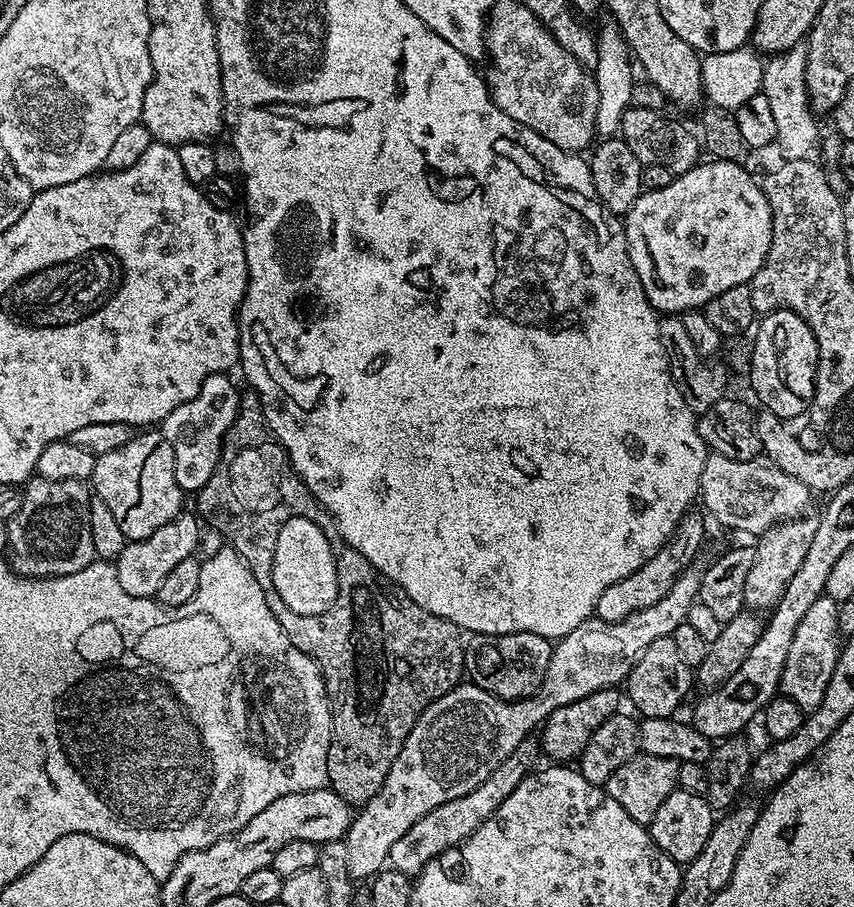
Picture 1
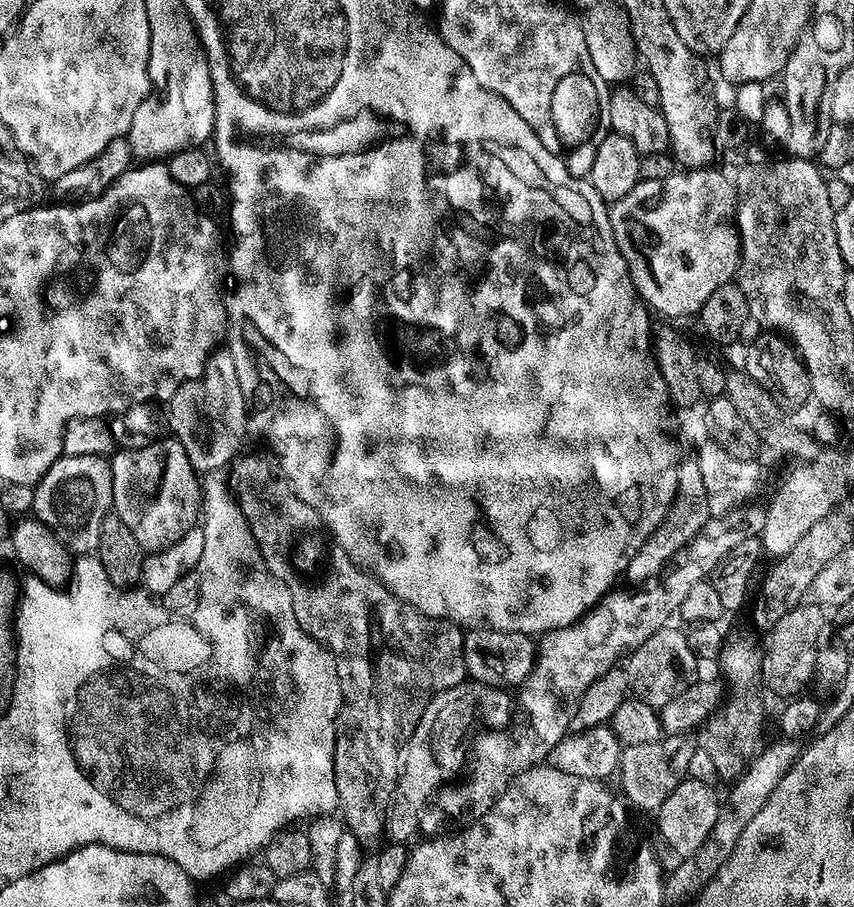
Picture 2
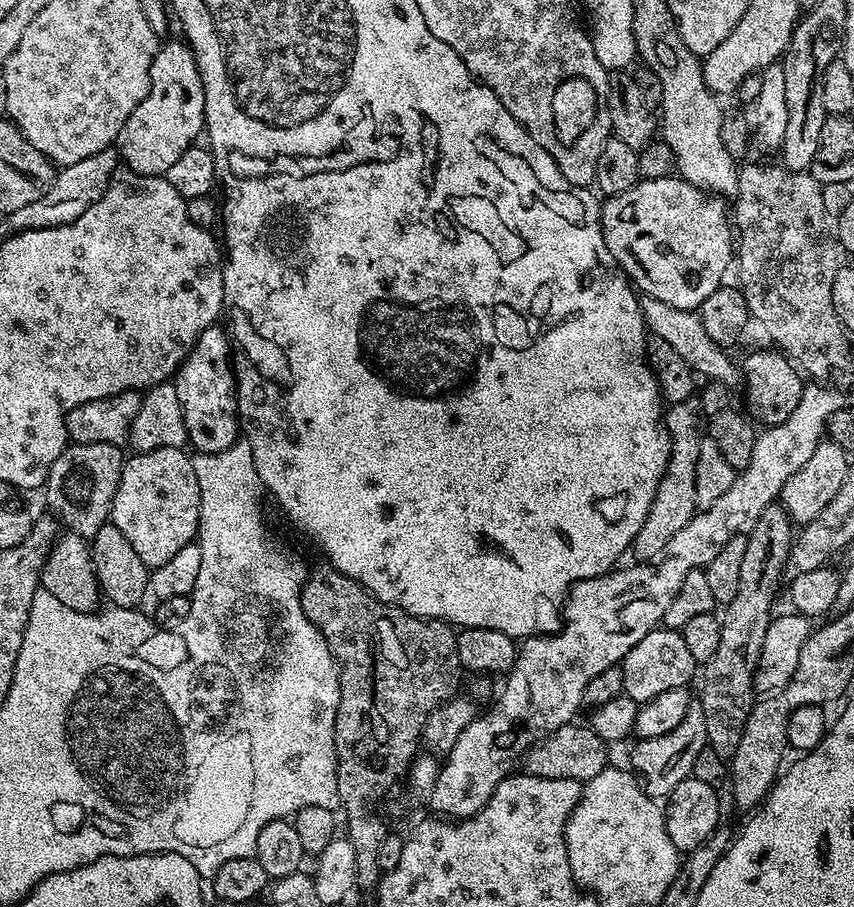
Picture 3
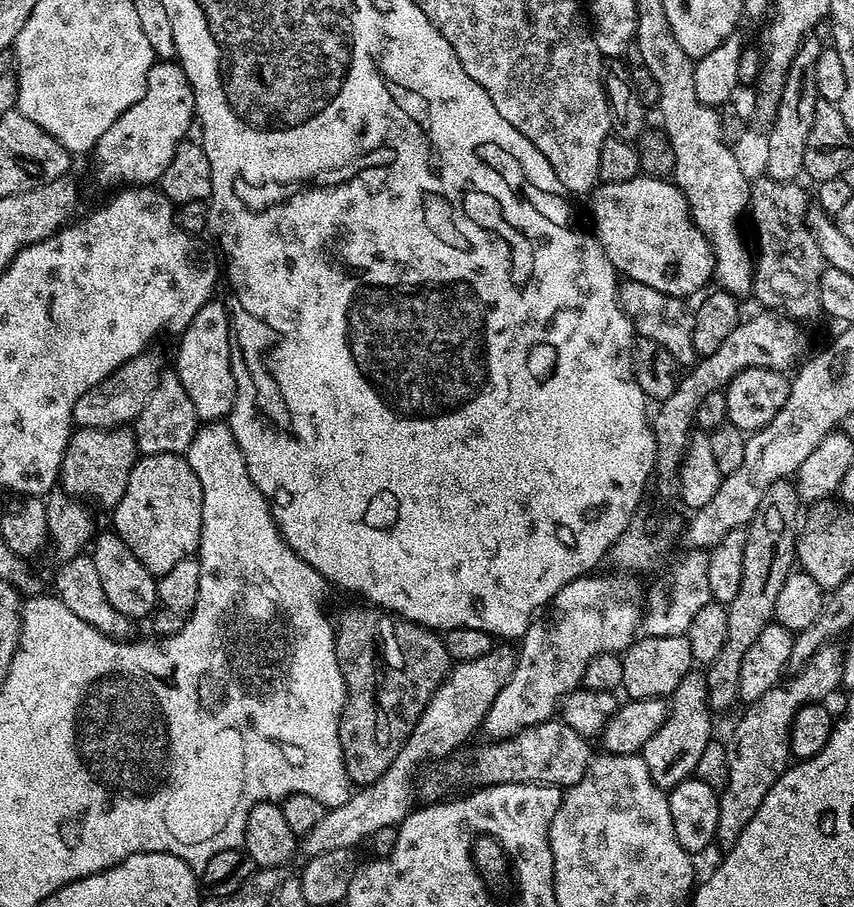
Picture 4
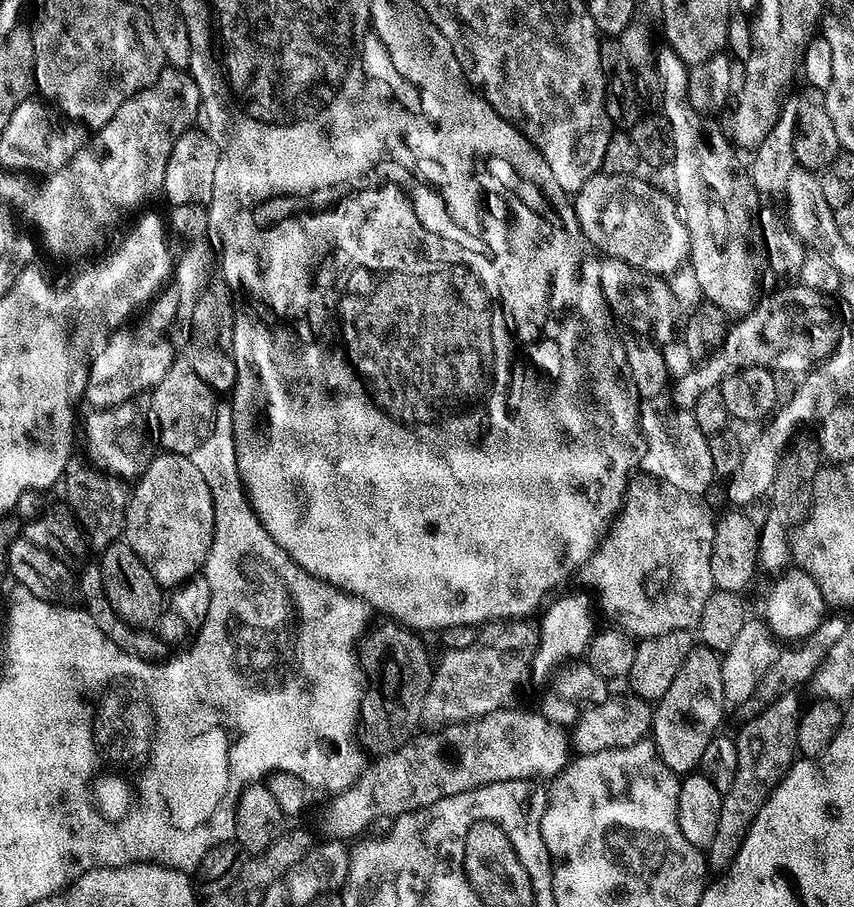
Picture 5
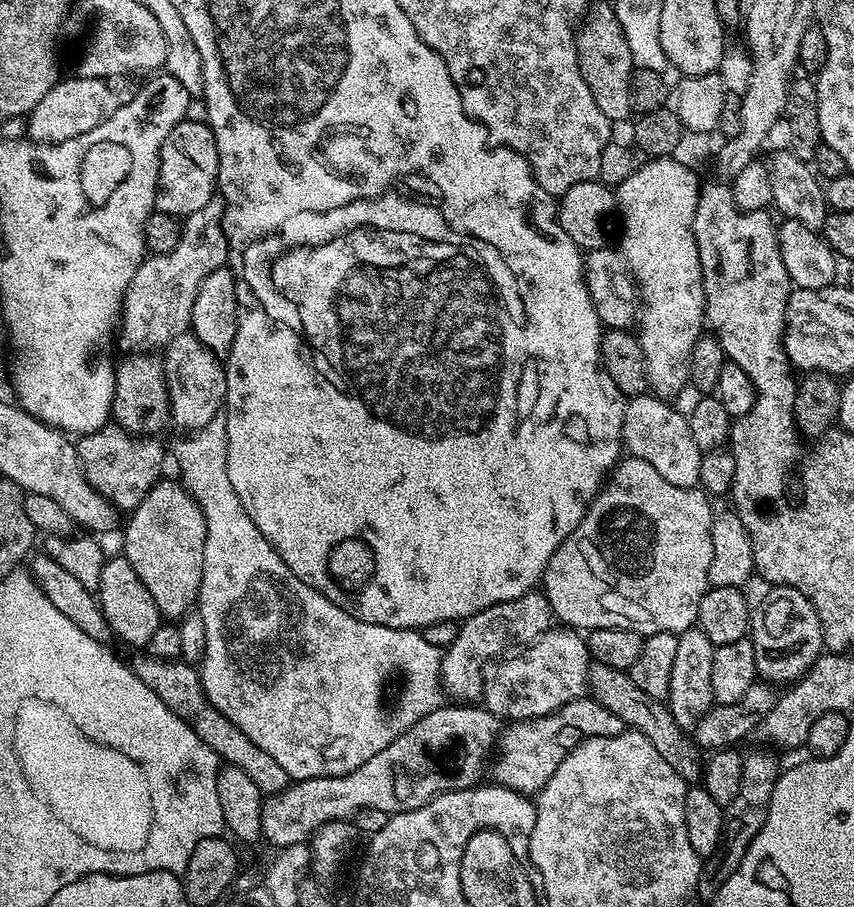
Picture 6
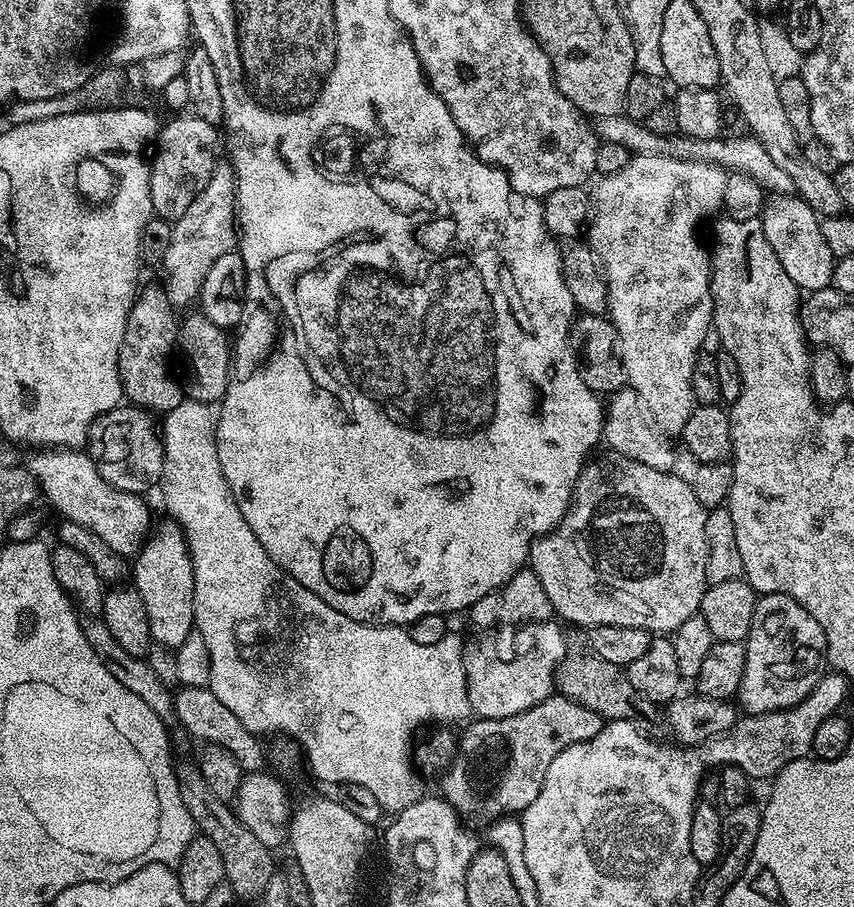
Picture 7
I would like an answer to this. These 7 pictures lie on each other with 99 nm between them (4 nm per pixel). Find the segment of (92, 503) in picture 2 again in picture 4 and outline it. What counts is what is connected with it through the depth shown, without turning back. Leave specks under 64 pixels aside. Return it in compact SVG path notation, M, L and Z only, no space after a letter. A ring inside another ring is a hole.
M131 427L97 430L76 428L68 438L66 454L60 467L59 487L69 492L68 496L81 501L93 500L107 510L115 509L128 485L130 470L136 465L138 449Z

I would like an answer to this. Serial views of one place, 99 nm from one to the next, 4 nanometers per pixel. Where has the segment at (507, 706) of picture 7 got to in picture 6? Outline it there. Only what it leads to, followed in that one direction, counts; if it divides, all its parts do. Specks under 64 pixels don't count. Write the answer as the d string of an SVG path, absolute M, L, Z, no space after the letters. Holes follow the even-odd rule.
M567 626L556 630L549 630L541 634L539 638L527 645L525 656L516 656L513 660L508 660L505 664L497 663L490 675L484 682L484 695L482 697L483 707L492 712L504 722L515 722L518 720L537 720L540 716L545 716L551 712L559 710L563 704L569 704L581 699L588 683L588 665L590 657L585 637L579 631Z

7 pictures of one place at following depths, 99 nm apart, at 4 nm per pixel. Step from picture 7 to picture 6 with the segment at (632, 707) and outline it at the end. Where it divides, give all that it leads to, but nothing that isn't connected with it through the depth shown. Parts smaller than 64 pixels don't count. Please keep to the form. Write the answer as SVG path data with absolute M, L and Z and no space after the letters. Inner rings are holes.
M595 662L588 665L587 691L591 699L598 701L606 710L618 714L622 722L633 732L640 732L646 738L650 738L650 746L674 766L674 770L684 783L689 786L696 786L704 779L704 760L702 750L697 746L695 739L686 737L685 729L679 728L674 722L674 718L668 713L667 703L659 700L652 700L638 686L634 686L631 675L628 672L619 672L610 666L602 666Z

